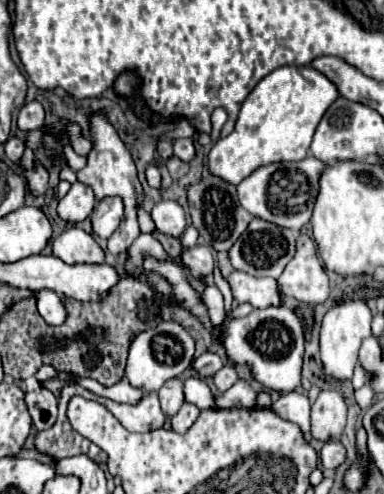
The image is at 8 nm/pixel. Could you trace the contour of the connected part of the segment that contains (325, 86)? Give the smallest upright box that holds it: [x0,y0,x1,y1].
[207,65,337,185]

